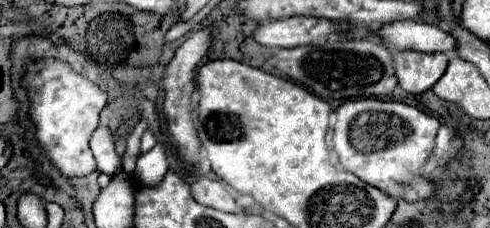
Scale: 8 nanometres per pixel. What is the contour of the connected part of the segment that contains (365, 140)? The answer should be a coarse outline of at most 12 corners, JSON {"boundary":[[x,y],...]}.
{"boundary":[[343,101],[345,171],[397,201],[433,197],[421,173],[439,121],[407,103]]}

